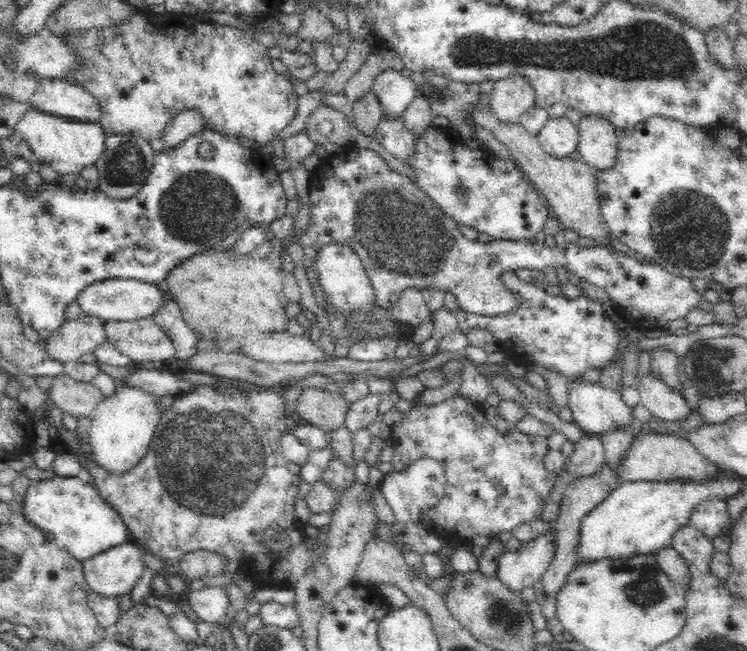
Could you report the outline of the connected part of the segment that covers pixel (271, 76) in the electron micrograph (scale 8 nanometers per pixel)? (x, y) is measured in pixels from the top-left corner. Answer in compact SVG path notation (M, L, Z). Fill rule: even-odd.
M132 7L126 16L111 25L103 27L91 26L75 31L64 31L57 37L70 53L70 57L72 57L71 65L67 68L67 72L62 76L62 79L77 86L80 90L96 99L101 108L101 117L98 123L106 136L132 135L144 140L162 138L170 120L174 120L174 118L184 112L191 111L195 112L198 119L201 120L200 128L202 131L218 132L224 135L232 135L236 138L246 136L246 138L254 139L264 145L272 141L274 136L278 135L285 126L292 122L297 110L298 97L292 90L292 82L288 77L276 73L276 70L272 67L272 58L268 56L269 48L254 38L253 31L242 30L242 28L230 26L230 24L219 24L218 22L208 20L203 15L195 16L184 12L158 14L150 11L148 8Z

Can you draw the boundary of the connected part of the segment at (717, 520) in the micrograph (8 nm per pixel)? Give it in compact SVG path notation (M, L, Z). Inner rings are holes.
M714 495L701 498L690 511L688 522L706 538L719 536L729 519L725 499Z

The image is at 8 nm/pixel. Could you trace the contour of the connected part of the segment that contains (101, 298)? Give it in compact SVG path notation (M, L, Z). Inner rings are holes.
M109 279L88 286L78 301L87 316L98 318L103 324L113 322L137 322L152 319L158 315L175 297L160 285L141 282L136 279Z

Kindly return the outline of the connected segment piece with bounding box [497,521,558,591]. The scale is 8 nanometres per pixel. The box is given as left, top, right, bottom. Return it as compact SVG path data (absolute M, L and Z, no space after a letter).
M550 521L544 532L522 543L514 556L506 556L504 552L499 558L498 577L518 591L537 583L556 558L557 528L556 521Z

